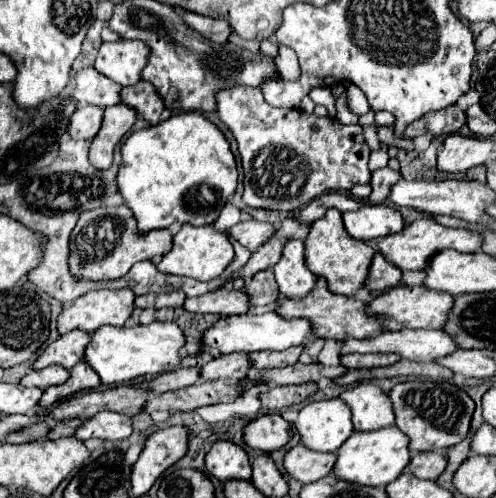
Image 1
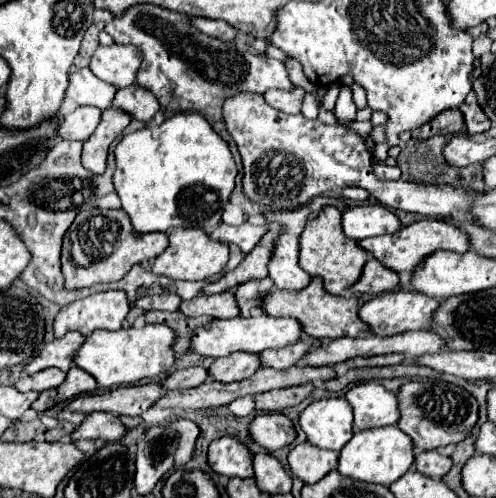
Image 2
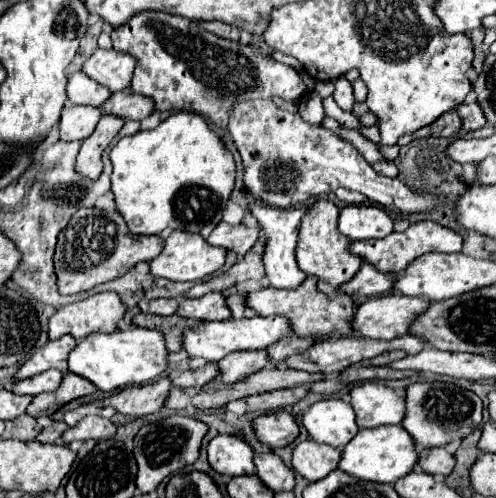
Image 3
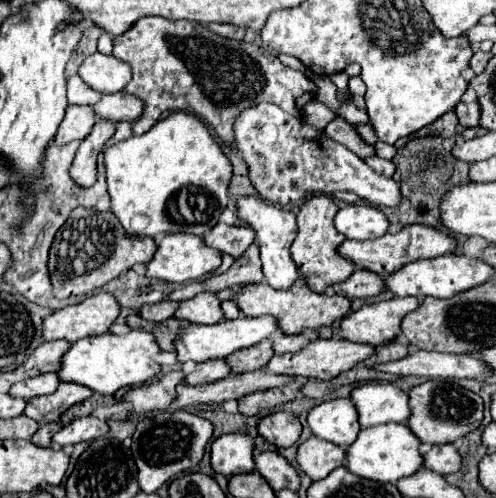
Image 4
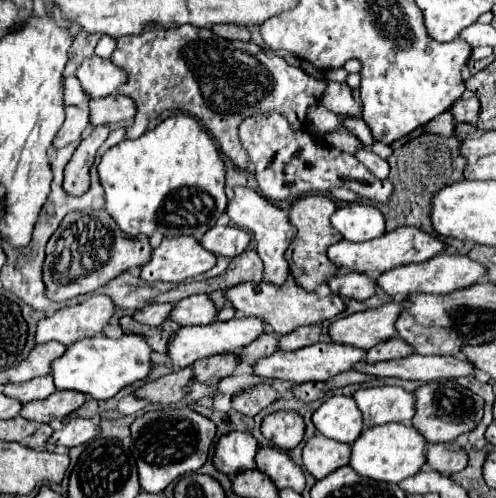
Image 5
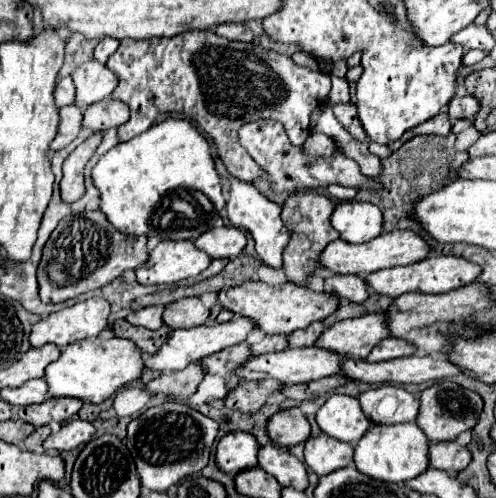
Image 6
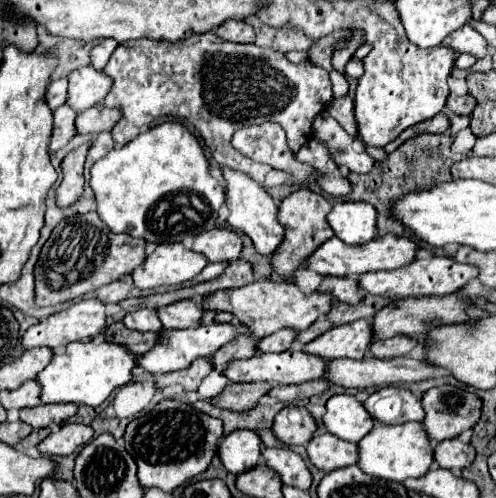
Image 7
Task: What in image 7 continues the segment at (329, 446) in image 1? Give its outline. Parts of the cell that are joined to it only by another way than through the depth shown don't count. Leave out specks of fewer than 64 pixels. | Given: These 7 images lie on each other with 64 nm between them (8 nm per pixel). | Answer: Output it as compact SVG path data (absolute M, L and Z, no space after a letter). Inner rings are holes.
M338 394L326 402L324 426L342 440L360 442L372 430L374 420L368 416L366 408L360 400L356 400L356 396Z

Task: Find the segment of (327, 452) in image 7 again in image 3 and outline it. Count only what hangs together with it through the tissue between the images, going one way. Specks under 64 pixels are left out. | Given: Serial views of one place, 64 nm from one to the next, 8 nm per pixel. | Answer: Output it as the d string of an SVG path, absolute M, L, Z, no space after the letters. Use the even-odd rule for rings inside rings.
M304 440L294 448L292 468L310 482L318 482L326 478L334 468L338 468L340 456L342 452L338 448L316 444L314 440Z

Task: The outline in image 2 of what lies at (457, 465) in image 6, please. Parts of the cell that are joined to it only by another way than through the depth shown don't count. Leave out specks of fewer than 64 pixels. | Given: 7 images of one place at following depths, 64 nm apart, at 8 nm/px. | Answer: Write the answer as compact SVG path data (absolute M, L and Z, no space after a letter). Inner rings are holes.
M436 450L418 452L416 454L416 460L414 460L414 468L418 472L422 472L424 476L432 476L436 480L442 478L444 474L448 474L450 472L450 466L452 466L450 456L442 456Z

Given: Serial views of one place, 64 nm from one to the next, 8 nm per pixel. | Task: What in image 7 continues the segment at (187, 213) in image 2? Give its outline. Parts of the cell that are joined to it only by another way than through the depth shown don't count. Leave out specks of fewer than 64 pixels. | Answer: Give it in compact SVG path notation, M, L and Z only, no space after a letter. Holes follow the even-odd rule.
M178 122L158 124L138 134L120 150L112 148L102 160L92 166L90 188L96 196L98 216L112 232L126 232L134 238L144 238L146 242L154 244L180 242L186 248L190 248L194 236L216 226L218 210L224 204L224 188L208 174L208 160L204 156L204 148L194 138L194 134Z

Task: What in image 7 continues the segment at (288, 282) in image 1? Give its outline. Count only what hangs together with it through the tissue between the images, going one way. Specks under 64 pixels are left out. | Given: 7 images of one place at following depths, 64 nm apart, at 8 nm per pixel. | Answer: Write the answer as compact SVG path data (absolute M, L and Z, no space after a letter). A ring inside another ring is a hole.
M222 166L222 176L226 180L226 206L230 210L226 222L232 230L246 234L254 248L262 254L262 256L272 256L272 252L278 248L278 244L284 238L284 228L280 226L280 222L276 220L276 212L278 206L274 204L274 200L270 198L270 194L258 184L254 182L248 174L240 172L240 170L230 170Z

